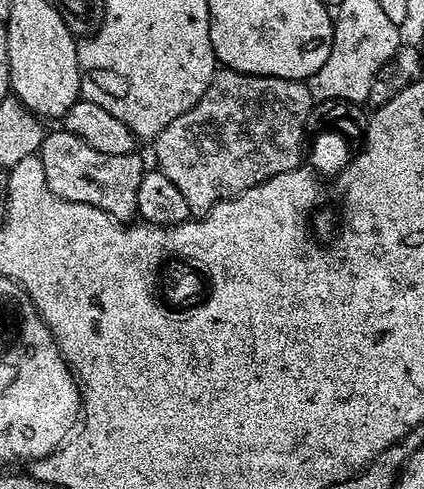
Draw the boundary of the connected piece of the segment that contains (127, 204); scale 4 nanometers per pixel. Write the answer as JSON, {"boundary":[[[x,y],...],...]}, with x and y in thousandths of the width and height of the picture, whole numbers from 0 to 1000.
{"boundary":[[[139,266],[111,268],[99,280],[94,305],[104,364],[123,389],[142,405],[160,413],[189,413],[208,421],[226,421],[257,442],[290,454],[307,454],[325,442],[321,421],[321,389],[330,389],[340,337],[325,315],[236,315],[179,274]]]}

